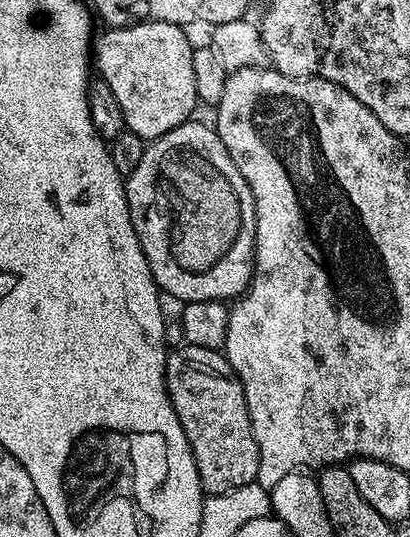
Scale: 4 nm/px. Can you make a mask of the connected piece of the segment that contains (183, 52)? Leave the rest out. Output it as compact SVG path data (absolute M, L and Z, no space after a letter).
M148 20L114 26L109 30L111 32L104 33L96 40L96 72L104 82L108 82L108 86L112 86L112 94L116 94L120 110L124 110L127 129L149 142L191 119L195 115L194 107L199 107L200 101L196 90L196 74L192 74L194 50L190 48L183 29L177 24Z

